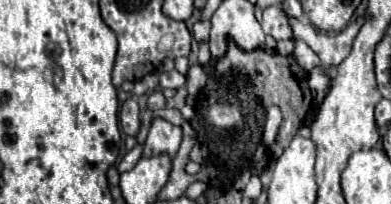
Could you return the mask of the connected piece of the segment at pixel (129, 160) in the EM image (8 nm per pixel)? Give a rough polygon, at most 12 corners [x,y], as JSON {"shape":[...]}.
{"shape":[[137,143],[117,165],[121,173],[131,171],[141,159],[143,145]]}

